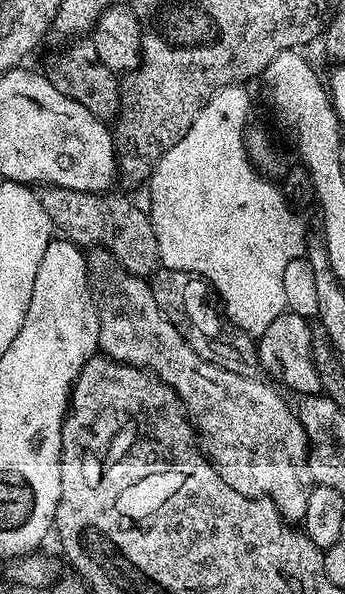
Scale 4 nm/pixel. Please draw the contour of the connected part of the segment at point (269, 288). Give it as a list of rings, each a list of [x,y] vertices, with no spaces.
[[[238,83],[216,89],[209,96],[205,106],[199,111],[199,115],[195,115],[195,123],[191,123],[187,135],[183,135],[183,139],[179,139],[179,143],[175,143],[175,147],[171,147],[171,151],[167,151],[159,159],[159,163],[154,167],[153,173],[149,176],[147,182],[147,188],[149,188],[147,212],[153,224],[155,239],[159,243],[160,264],[166,269],[194,273],[202,277],[204,281],[208,281],[209,288],[219,298],[219,304],[229,324],[234,329],[241,329],[250,335],[260,335],[263,331],[267,331],[267,327],[271,327],[271,322],[274,319],[279,319],[279,315],[286,312],[285,296],[283,295],[283,270],[287,268],[287,263],[291,263],[291,259],[304,254],[307,248],[307,236],[305,237],[305,221],[301,218],[303,217],[302,214],[286,201],[276,184],[273,183],[272,185],[265,178],[268,176],[259,172],[257,166],[250,161],[248,153],[245,152],[245,133],[243,130],[250,124],[250,122],[248,123],[249,93],[245,88],[244,84]]]

